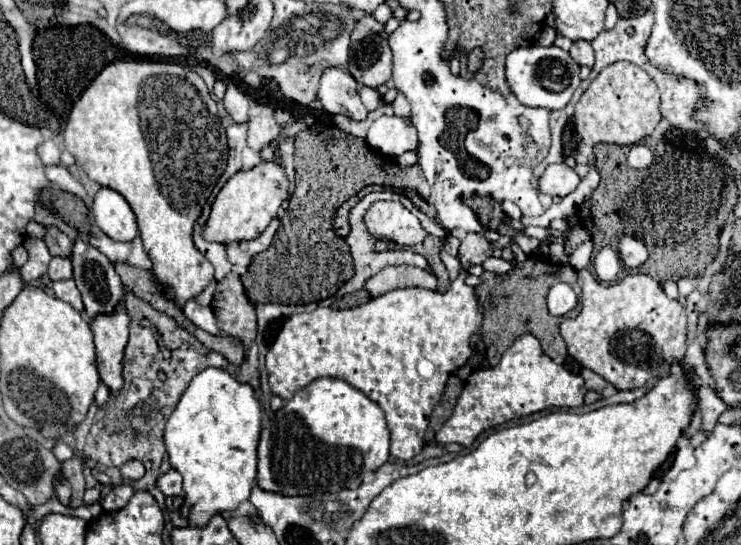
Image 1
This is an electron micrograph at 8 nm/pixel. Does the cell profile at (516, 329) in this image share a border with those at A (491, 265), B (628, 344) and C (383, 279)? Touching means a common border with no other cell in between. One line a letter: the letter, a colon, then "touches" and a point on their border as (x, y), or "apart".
A: touches (498, 273)
B: touches (562, 337)
C: apart

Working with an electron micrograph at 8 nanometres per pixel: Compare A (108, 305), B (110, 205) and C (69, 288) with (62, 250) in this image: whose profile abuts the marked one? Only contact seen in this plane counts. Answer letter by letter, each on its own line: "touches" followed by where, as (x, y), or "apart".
A: touches (71, 250)
B: apart
C: apart

